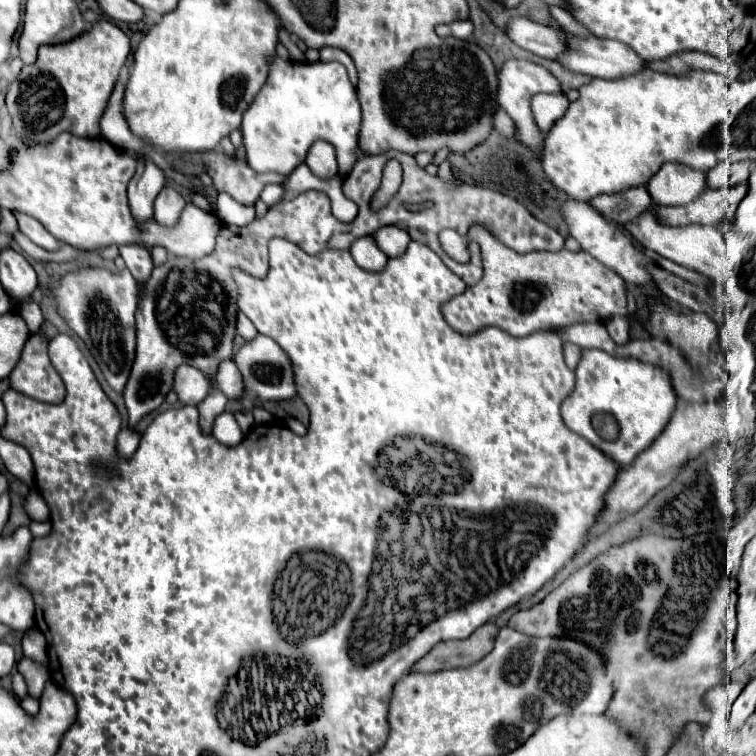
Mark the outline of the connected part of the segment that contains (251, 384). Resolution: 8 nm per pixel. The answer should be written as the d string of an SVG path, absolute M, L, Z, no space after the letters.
M257 334L251 342L245 342L241 350L235 356L237 368L243 374L243 384L245 384L245 394L239 398L239 404L243 410L253 410L255 402L265 404L265 402L279 402L293 398L295 392L295 382L293 382L293 372L291 372L291 362L287 354L275 344L275 340Z

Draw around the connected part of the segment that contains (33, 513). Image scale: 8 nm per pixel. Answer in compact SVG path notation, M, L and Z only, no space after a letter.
M31 490L31 494L28 494L25 498L25 510L37 522L49 520L49 508L47 508L45 500L41 498L41 494L35 492L35 490Z

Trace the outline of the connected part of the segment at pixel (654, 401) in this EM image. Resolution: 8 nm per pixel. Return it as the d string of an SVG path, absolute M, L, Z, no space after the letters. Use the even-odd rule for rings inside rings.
M583 350L575 376L577 376L575 390L561 404L561 418L571 432L577 432L585 440L589 440L595 448L607 454L621 468L629 466L633 458L641 454L641 450L651 446L651 442L667 426L677 404L671 378L665 370L637 360L615 358L611 354L605 354L603 350ZM599 412L615 416L619 424L617 440L605 442L595 432L591 418Z

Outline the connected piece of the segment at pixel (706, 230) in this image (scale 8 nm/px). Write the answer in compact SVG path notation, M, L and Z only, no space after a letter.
M645 210L645 214L641 214L637 220L629 222L625 226L645 248L657 252L659 256L669 258L675 264L681 264L689 270L695 270L715 282L739 286L739 282L741 282L739 268L731 266L731 260L727 256L725 236L715 226L701 226L701 224L689 224L689 226L681 226L681 228L661 226L659 222L655 222L655 218L653 218L653 214L649 214L649 210Z

